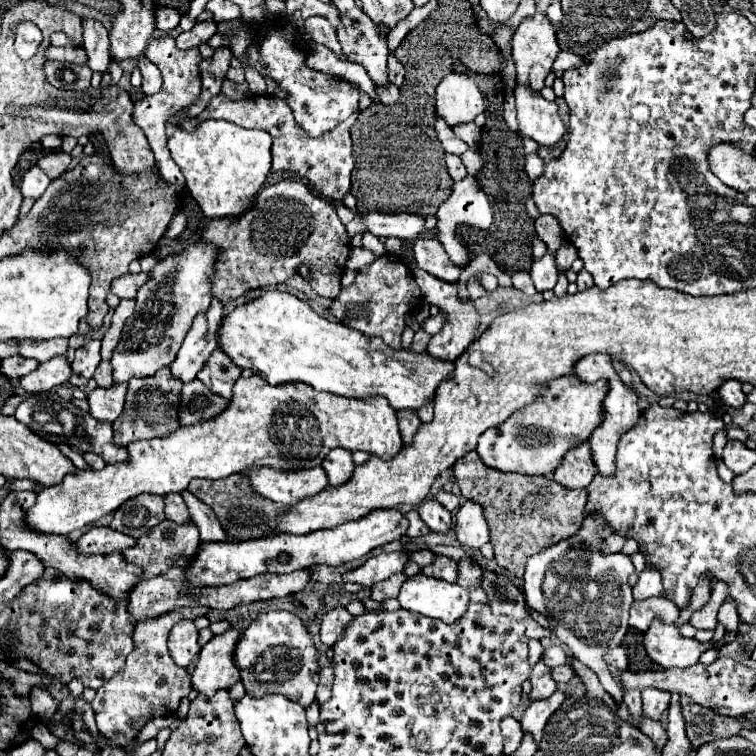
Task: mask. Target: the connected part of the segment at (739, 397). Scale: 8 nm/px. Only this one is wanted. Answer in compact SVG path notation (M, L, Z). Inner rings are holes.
M726 380L718 388L718 394L720 394L722 402L726 406L732 406L732 408L740 408L746 402L746 394L742 392L742 382L740 380Z

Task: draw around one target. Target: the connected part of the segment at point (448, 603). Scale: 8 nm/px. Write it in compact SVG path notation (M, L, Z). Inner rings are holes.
M420 572L406 578L400 588L398 602L406 610L452 624L466 612L468 590Z

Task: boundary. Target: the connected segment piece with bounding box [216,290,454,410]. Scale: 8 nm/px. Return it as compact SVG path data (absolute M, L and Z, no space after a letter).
M266 290L258 298L234 308L228 316L222 318L216 338L218 348L224 350L234 360L234 364L238 364L240 368L250 368L254 374L262 376L272 386L286 382L306 382L320 392L332 392L346 398L368 398L380 394L388 398L390 406L396 410L400 408L418 410L434 394L438 384L446 380L454 370L450 362L434 360L428 354L392 350L382 340L368 338L358 330L350 330L340 322L326 320L318 316L304 300L296 298L290 292L280 290Z

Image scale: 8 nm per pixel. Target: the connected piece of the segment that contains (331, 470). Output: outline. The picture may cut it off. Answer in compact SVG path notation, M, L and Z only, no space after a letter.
M332 448L326 456L326 460L322 462L322 468L326 470L332 486L344 484L352 476L352 470L354 470L352 452L346 448Z

